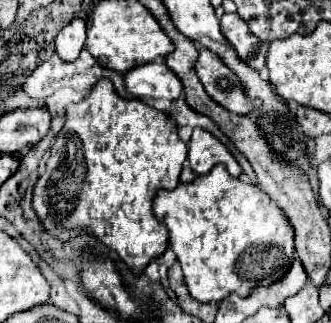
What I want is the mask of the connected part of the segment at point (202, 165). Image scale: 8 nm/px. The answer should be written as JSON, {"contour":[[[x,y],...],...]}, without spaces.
{"contour":[[[193,130],[189,140],[189,164],[195,174],[209,172],[215,164],[225,164],[231,176],[241,174],[241,166],[233,154],[207,130]]]}

